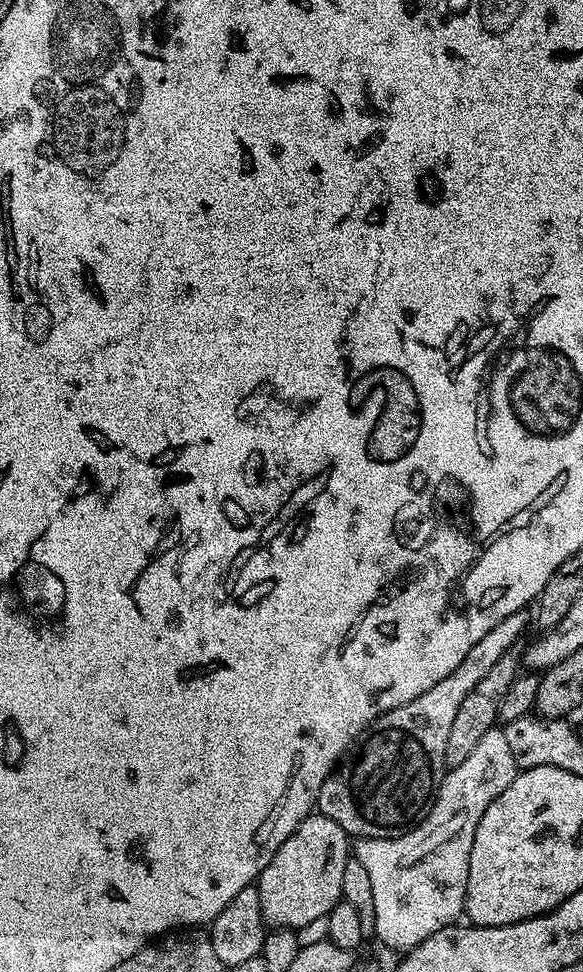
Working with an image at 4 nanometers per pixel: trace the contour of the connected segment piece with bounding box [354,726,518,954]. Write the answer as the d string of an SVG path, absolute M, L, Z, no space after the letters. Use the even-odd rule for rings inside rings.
M503 727L491 728L482 734L466 762L445 771L424 819L415 828L386 840L365 836L355 841L354 859L366 866L374 890L377 941L403 954L418 947L430 934L453 927L459 921L456 919L464 916L474 830L478 830L486 806L514 782L516 756L506 742Z

